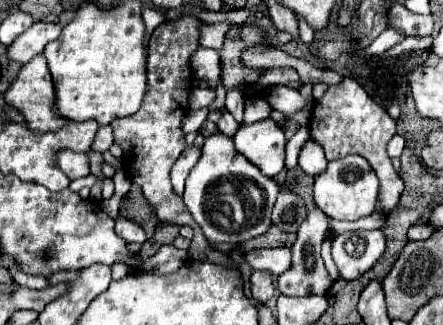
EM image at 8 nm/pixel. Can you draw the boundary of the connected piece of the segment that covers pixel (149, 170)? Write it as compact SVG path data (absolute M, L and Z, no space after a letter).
M182 16L160 24L150 36L150 56L148 56L148 94L140 110L128 118L118 118L110 122L114 130L114 142L124 150L124 166L132 180L140 184L146 200L150 202L156 218L166 224L188 224L194 230L194 238L188 251L193 260L234 264L226 254L212 250L204 238L200 226L194 222L192 214L186 210L182 198L174 194L170 184L170 168L176 158L184 152L184 132L180 128L182 116L188 112L188 96L192 90L192 68L190 58L200 48L200 26L202 22L192 16Z

